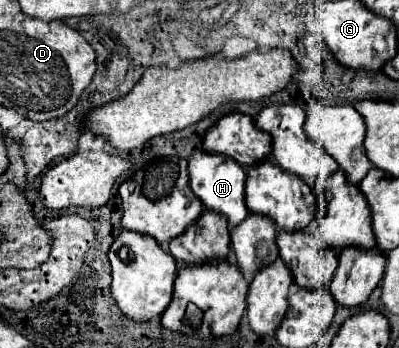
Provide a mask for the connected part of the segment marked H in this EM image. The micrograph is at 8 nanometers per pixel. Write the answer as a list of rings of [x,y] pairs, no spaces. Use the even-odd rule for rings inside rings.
[[[195,151],[189,157],[189,187],[201,199],[201,203],[217,213],[223,213],[229,221],[229,227],[239,225],[249,211],[245,211],[245,171],[233,161],[225,159],[225,155],[211,155],[205,151]],[[219,163],[219,165],[215,165]]]

